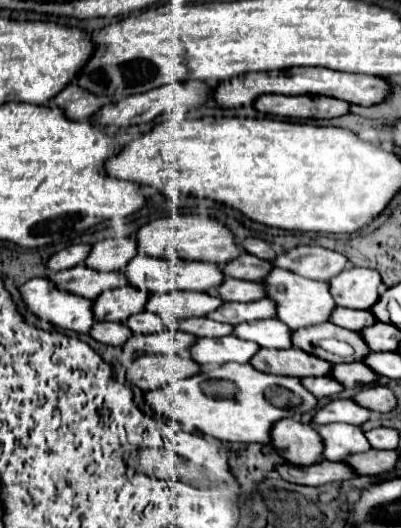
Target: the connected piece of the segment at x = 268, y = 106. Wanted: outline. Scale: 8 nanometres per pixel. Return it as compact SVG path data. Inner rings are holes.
M260 95L254 107L268 115L304 119L332 119L350 113L350 103L324 95Z

